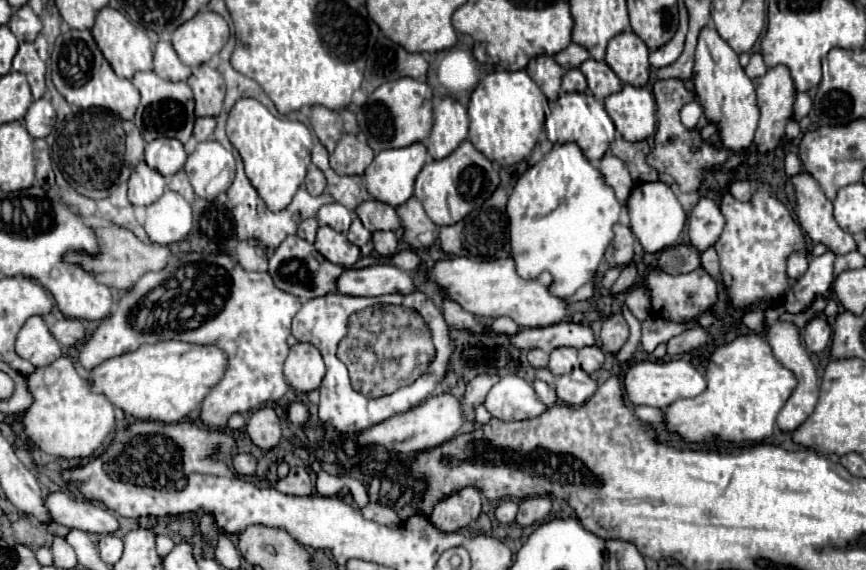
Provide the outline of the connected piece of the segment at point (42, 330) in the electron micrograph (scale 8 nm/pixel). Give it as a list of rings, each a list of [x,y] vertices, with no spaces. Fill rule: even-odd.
[[[31,316],[15,341],[16,353],[33,364],[47,366],[61,356],[59,342],[49,332],[49,326],[43,316]]]

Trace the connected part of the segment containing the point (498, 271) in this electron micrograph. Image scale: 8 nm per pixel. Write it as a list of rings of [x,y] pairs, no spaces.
[[[445,258],[433,266],[431,278],[447,298],[459,302],[467,312],[483,318],[509,316],[521,328],[557,324],[565,320],[569,308],[563,298],[557,298],[549,292],[549,284],[553,282],[549,272],[543,272],[539,278],[533,280],[523,280],[521,276],[517,276],[515,262],[511,258],[491,262],[477,262],[471,258]]]

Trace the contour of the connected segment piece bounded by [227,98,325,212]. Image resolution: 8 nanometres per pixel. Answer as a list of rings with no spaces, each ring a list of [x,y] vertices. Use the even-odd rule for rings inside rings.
[[[241,98],[229,112],[229,120],[227,120],[229,142],[239,152],[249,182],[259,192],[259,196],[263,198],[263,202],[267,204],[271,212],[279,212],[285,206],[289,206],[295,192],[301,186],[305,186],[307,170],[313,164],[313,156],[311,156],[313,149],[311,148],[325,148],[319,139],[313,140],[305,124],[293,122],[293,120],[306,119],[308,107],[312,106],[303,106],[289,114],[273,116],[273,112],[269,112],[259,100]],[[281,117],[289,120],[281,120]]]

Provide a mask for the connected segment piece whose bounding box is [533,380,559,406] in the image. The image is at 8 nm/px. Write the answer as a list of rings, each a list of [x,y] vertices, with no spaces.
[[[535,380],[533,382],[533,388],[535,388],[535,392],[537,392],[537,396],[547,404],[547,406],[551,406],[551,404],[555,404],[559,398],[557,398],[557,392],[549,386],[549,384],[545,384],[545,382],[541,382],[541,380]]]

